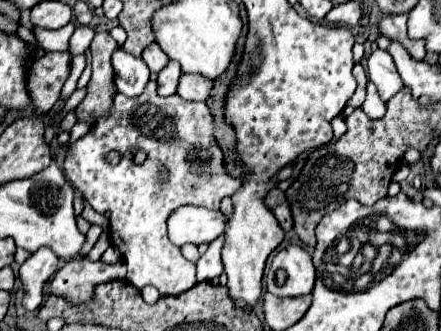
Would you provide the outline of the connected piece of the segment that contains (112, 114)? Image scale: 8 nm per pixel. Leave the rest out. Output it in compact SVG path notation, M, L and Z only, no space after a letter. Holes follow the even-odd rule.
M150 81L146 85L146 91L138 99L128 99L122 93L116 95L114 107L108 111L106 117L102 117L84 137L80 137L72 145L72 153L64 161L64 173L66 179L78 189L86 201L92 205L94 211L106 213L110 211L110 241L118 249L120 257L124 259L128 267L126 281L134 285L136 289L142 289L146 285L154 285L162 295L178 295L194 287L196 281L196 265L188 259L184 259L181 248L172 245L166 235L166 219L170 211L174 211L180 205L202 205L206 209L218 209L222 197L234 195L242 187L240 177L230 177L224 167L224 153L214 139L214 117L206 103L194 103L186 101L180 95L160 97L156 93L156 81ZM118 149L122 155L122 163L116 167L106 165L104 155L106 151ZM138 149L148 151L148 163L142 167L134 167L134 153ZM164 165L170 171L170 179L164 183L156 183L156 169Z

